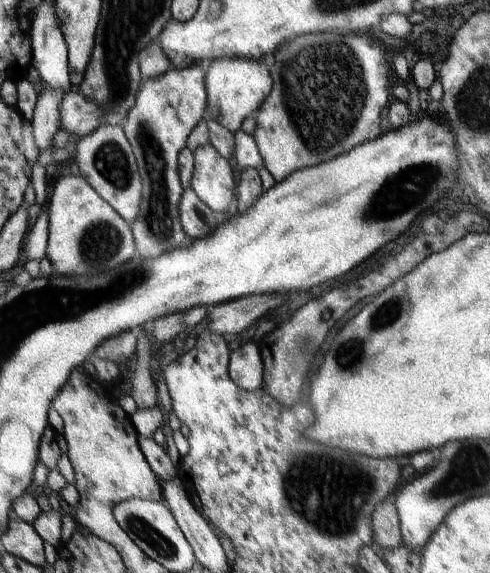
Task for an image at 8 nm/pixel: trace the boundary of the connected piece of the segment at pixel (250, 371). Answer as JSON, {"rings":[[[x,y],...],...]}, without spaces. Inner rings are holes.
{"rings":[[[246,342],[242,348],[232,351],[227,369],[232,382],[240,388],[249,391],[260,389],[263,375],[260,347],[254,342]]]}

